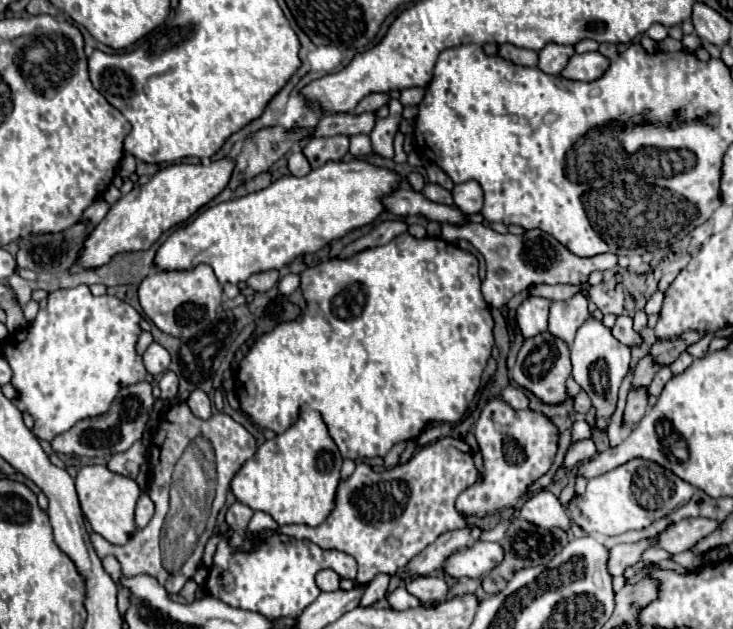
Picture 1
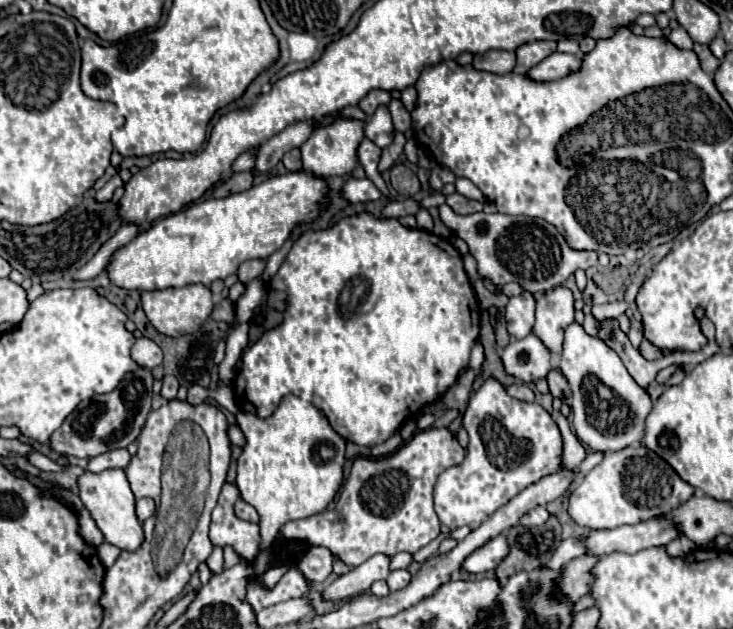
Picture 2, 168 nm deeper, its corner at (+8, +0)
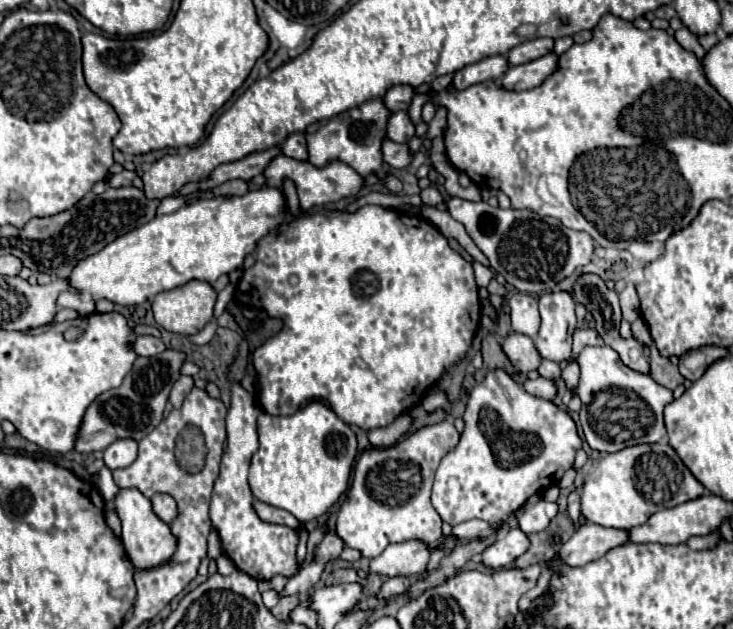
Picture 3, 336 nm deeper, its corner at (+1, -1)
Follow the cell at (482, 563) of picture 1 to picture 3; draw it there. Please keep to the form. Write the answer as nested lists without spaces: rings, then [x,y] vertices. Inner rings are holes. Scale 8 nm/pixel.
[[[519,527],[511,529],[511,531],[505,531],[499,539],[495,539],[483,551],[483,565],[489,567],[489,569],[509,567],[527,549],[529,549],[529,539]]]

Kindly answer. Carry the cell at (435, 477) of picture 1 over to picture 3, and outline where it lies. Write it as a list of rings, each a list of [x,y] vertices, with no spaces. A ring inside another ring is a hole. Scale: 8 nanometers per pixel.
[[[447,417],[437,425],[405,435],[399,443],[387,449],[363,451],[353,471],[351,489],[337,517],[337,535],[345,541],[345,545],[359,549],[363,557],[373,559],[391,543],[409,539],[433,543],[441,539],[441,517],[433,509],[429,495],[441,455],[449,453],[457,445],[457,439],[459,433],[453,427],[453,419]]]

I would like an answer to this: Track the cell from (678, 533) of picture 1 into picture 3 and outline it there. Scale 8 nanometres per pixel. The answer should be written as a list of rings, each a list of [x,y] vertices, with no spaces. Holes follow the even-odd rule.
[[[585,523],[559,549],[559,561],[573,567],[581,567],[585,563],[591,563],[593,559],[599,559],[601,555],[605,555],[605,551],[627,541],[629,535],[625,535],[625,531],[607,529],[595,523]]]

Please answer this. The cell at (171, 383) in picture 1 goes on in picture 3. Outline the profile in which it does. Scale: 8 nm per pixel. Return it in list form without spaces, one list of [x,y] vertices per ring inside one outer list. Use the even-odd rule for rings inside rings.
[[[183,375],[175,385],[173,385],[173,391],[171,391],[171,397],[169,397],[169,401],[171,401],[171,405],[177,409],[177,407],[181,407],[181,403],[183,403],[183,399],[187,397],[187,393],[193,389],[193,377],[187,377],[187,375]]]

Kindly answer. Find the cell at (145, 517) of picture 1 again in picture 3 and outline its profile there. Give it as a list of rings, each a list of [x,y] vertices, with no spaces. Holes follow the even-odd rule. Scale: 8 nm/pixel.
[[[165,493],[153,495],[151,503],[153,503],[153,511],[157,513],[157,517],[163,519],[165,523],[171,523],[177,517],[177,501],[171,495],[165,495]]]

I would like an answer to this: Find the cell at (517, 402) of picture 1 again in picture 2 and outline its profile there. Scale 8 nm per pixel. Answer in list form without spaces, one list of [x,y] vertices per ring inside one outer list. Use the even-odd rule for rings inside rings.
[[[516,382],[516,384],[512,384],[512,386],[506,386],[506,392],[508,392],[512,398],[522,400],[522,402],[532,402],[532,400],[534,400],[534,392],[532,392],[526,384],[522,384],[522,382]]]

